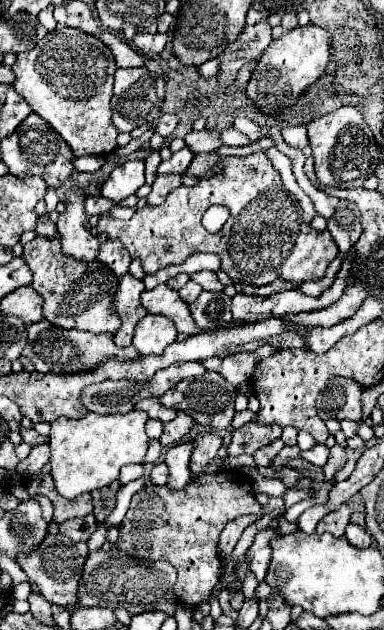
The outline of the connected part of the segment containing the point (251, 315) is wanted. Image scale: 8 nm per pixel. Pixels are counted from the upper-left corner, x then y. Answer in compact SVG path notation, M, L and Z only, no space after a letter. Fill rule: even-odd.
M354 251L348 253L348 259L342 263L342 269L338 271L338 277L334 281L334 285L322 293L322 297L308 297L302 291L283 291L291 290L297 287L293 282L286 282L282 279L277 279L269 285L255 286L242 285L241 292L234 295L232 299L232 317L234 321L246 321L246 323L254 323L254 321L262 321L262 319L270 319L270 317L280 317L280 315L288 315L288 313L300 313L300 311L316 311L320 307L328 307L332 303L336 303L336 299L340 299L346 283L348 283L348 271L352 267L352 259L354 259ZM280 292L280 293L277 293ZM270 295L270 297L268 297ZM261 296L261 297L250 297Z

